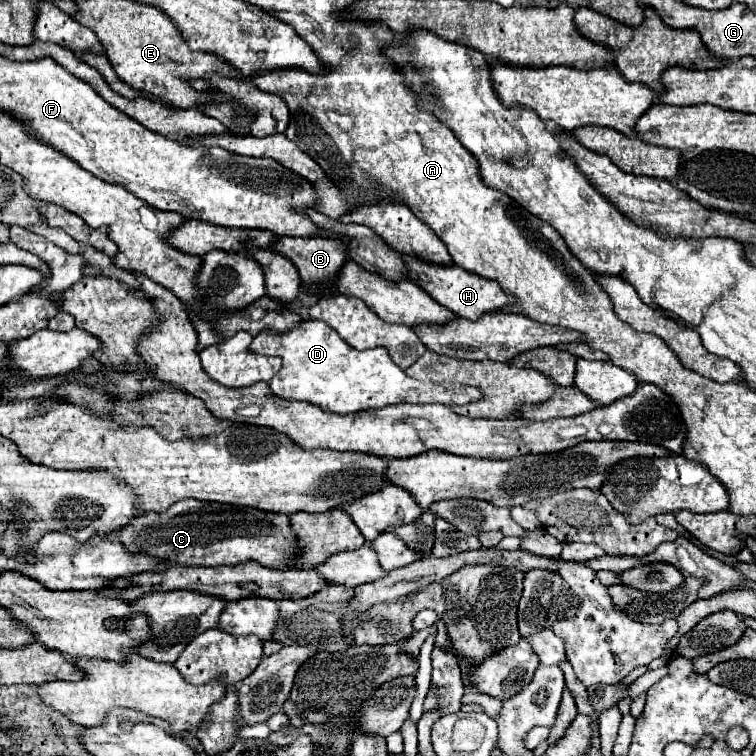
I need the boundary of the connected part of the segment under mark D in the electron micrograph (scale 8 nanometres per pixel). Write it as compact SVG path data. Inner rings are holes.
M307 319L297 329L289 333L259 333L251 349L263 355L279 355L283 367L271 379L271 391L281 399L309 401L323 411L349 415L365 409L381 409L395 403L441 403L441 405L465 405L471 401L481 401L483 393L477 387L461 383L433 385L409 377L401 367L397 367L385 347L375 347L367 351L357 351L347 345L345 339L333 331L325 321Z

